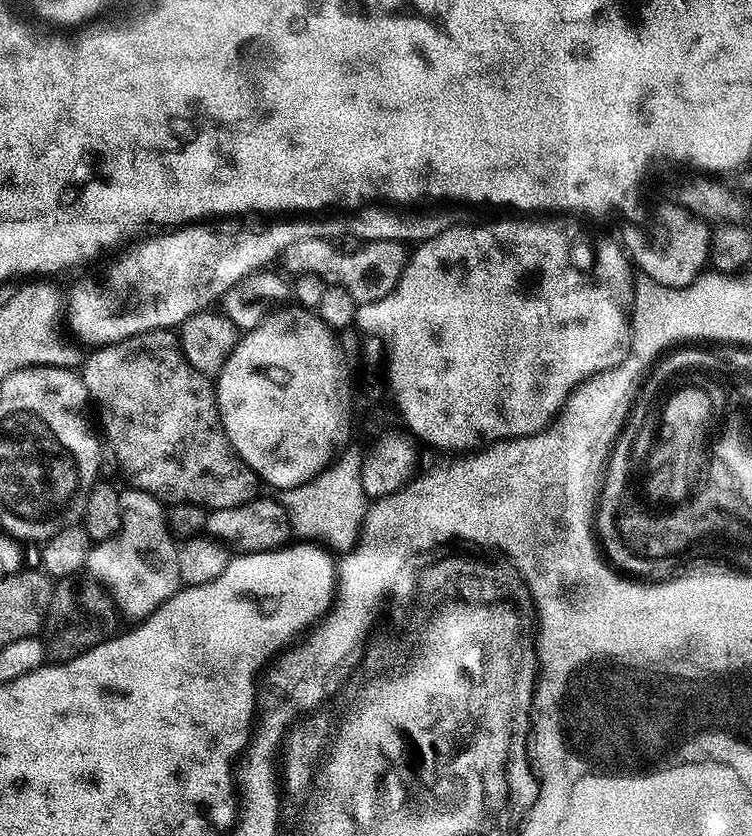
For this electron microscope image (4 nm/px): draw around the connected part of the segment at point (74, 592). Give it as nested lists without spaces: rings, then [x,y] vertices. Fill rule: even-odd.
[[[66,576],[53,583],[50,606],[44,616],[42,629],[44,650],[49,661],[63,662],[78,658],[94,646],[111,640],[117,631],[118,609],[112,603],[111,597],[95,579],[80,579],[76,576]]]

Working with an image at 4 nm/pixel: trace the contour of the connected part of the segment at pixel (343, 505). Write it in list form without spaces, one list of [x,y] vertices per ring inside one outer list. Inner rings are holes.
[[[345,449],[336,461],[333,461],[312,480],[308,480],[302,486],[283,489],[278,496],[278,501],[288,516],[291,531],[297,539],[319,543],[338,554],[351,551],[353,545],[359,541],[360,527],[367,517],[368,497],[362,488],[361,476],[363,455],[360,450],[350,449]]]

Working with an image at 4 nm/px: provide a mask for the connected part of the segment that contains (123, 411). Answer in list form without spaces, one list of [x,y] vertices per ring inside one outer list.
[[[156,328],[117,344],[93,347],[89,352],[92,353],[82,360],[82,379],[88,399],[100,411],[100,424],[108,435],[108,444],[131,487],[155,496],[165,505],[197,504],[205,510],[241,508],[257,498],[262,481],[232,449],[224,433],[213,381],[187,361],[175,331]]]

